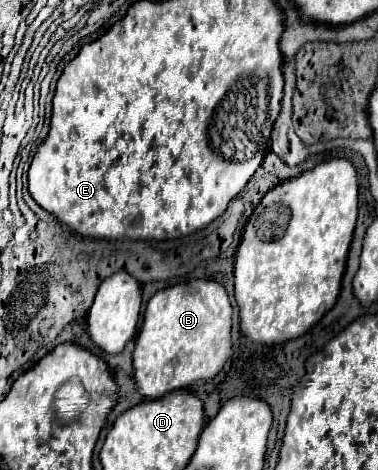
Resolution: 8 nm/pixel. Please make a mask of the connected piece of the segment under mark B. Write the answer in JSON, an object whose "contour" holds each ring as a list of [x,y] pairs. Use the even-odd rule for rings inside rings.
{"contour":[[[196,279],[192,283],[180,283],[166,287],[158,291],[146,307],[144,313],[144,323],[136,339],[136,349],[134,349],[134,379],[138,383],[138,391],[146,399],[158,399],[164,393],[176,391],[176,389],[188,389],[196,381],[210,381],[214,379],[226,361],[234,355],[232,339],[230,339],[230,323],[232,317],[232,305],[228,301],[226,289],[216,283],[216,281],[206,281],[206,279]],[[188,287],[194,287],[194,295],[186,295],[184,291]]]}

